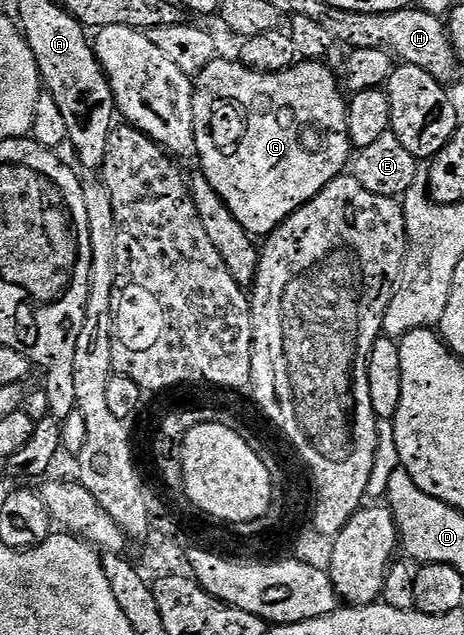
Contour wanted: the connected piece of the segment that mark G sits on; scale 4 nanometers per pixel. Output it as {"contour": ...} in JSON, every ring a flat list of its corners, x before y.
{"contour":[[217,58,205,70,201,70,198,76,194,77,193,122,195,123,197,161,199,160,200,166,203,167,200,168,201,175,213,186,213,190,217,190,217,194,225,202,225,206,229,206,229,210,235,215,237,222,241,222,241,226,246,232,250,232,252,237,269,237,280,224,285,223,303,204,307,204,314,199,331,180,344,175,346,168,343,167,346,164,348,167,349,161,352,159,353,145,351,135,347,132,349,100,346,95,343,97,343,92,339,89,334,74,325,65,326,63,323,62,295,64,283,71,286,76,295,76,295,80,291,80,291,84,295,84,295,88,271,88,271,92,263,92,263,80,267,80,267,72,249,68,235,58,233,60]]}

